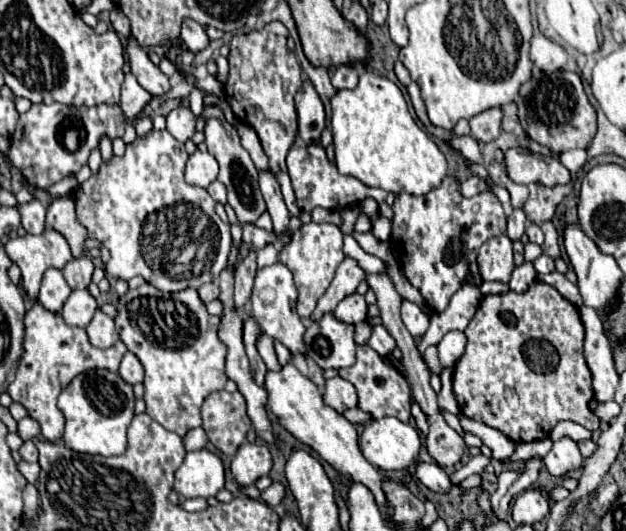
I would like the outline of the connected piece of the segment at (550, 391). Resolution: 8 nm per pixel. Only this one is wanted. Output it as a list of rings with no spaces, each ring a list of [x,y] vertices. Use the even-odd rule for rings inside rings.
[[[535,281],[525,293],[507,291],[503,295],[483,297],[465,335],[467,349],[457,361],[453,375],[453,393],[465,417],[503,431],[515,443],[545,439],[551,429],[565,419],[571,419],[589,431],[599,429],[599,419],[589,407],[593,401],[593,387],[591,371],[583,355],[585,327],[577,307],[561,297],[555,287]]]

